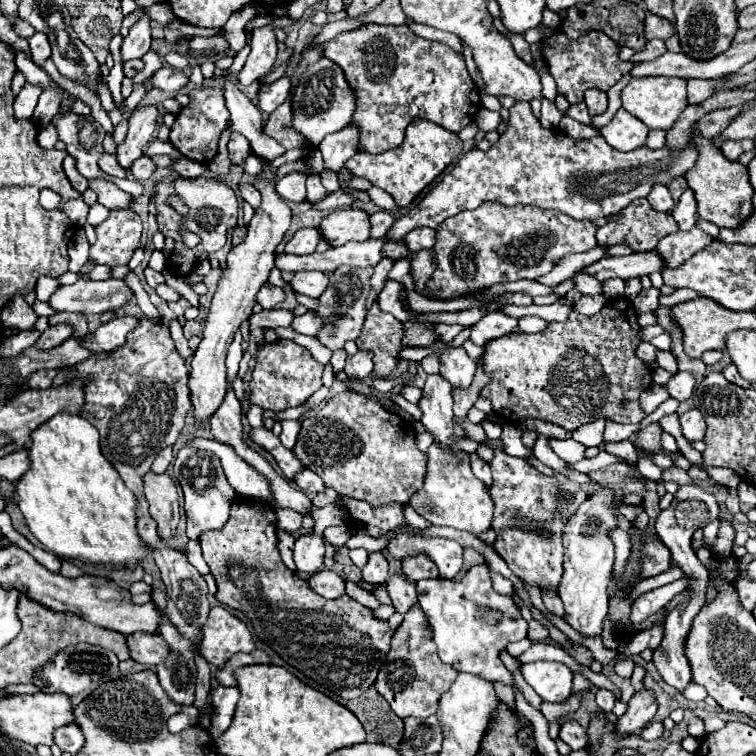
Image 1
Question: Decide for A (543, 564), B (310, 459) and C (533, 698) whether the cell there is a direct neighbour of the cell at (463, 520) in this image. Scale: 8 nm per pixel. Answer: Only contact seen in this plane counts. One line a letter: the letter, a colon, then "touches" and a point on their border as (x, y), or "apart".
A: touches (493, 507)
B: touches (424, 478)
C: apart

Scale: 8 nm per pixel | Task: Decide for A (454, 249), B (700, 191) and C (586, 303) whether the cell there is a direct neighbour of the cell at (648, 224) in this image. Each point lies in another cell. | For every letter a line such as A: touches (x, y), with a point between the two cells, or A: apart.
A: touches (595, 236)
B: apart
C: apart

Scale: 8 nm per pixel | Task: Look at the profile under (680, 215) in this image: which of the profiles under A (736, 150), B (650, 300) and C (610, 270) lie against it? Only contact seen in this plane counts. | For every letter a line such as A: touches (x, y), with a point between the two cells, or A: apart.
A: apart
B: apart
C: apart

